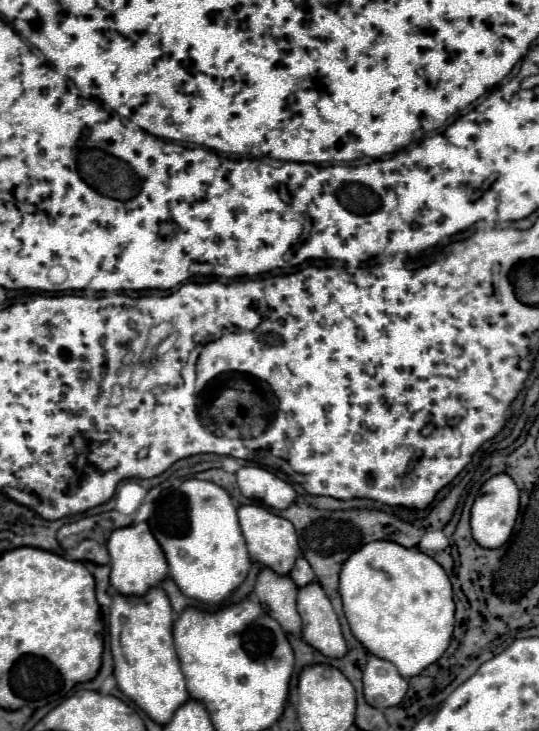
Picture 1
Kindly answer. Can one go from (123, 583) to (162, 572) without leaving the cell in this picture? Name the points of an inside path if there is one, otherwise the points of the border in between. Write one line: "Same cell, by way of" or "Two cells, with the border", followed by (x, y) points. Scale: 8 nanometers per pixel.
Same cell, by way of (142, 566)

